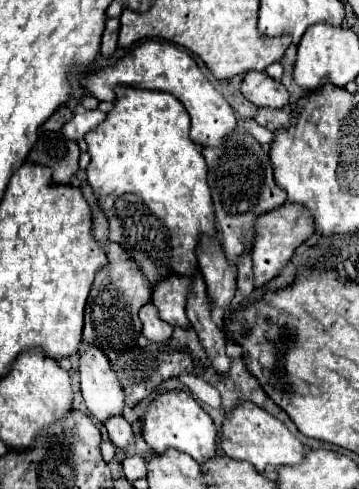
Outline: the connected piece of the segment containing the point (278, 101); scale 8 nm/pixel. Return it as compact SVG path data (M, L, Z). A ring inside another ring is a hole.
M248 71L240 85L242 95L256 107L282 109L288 105L288 91L280 81L270 79L262 71Z

